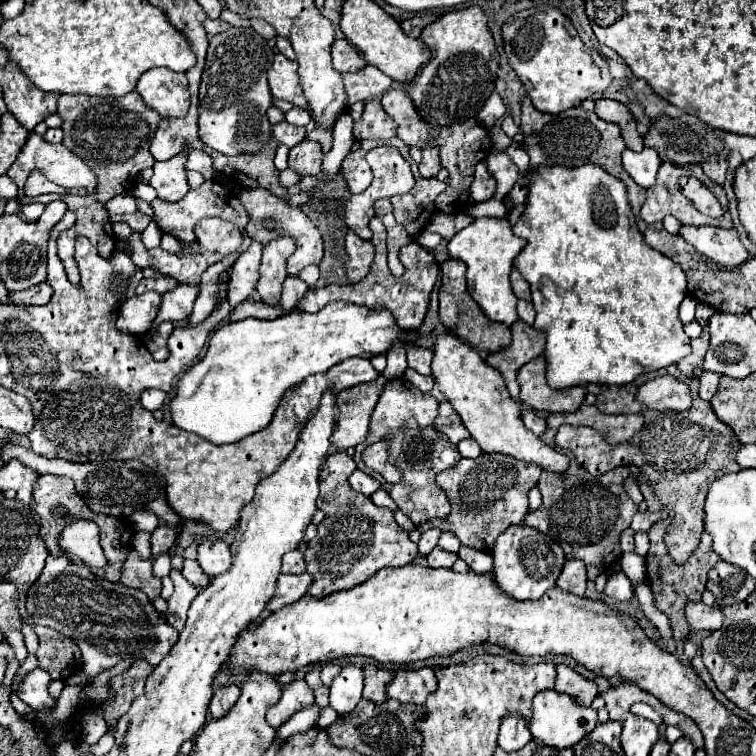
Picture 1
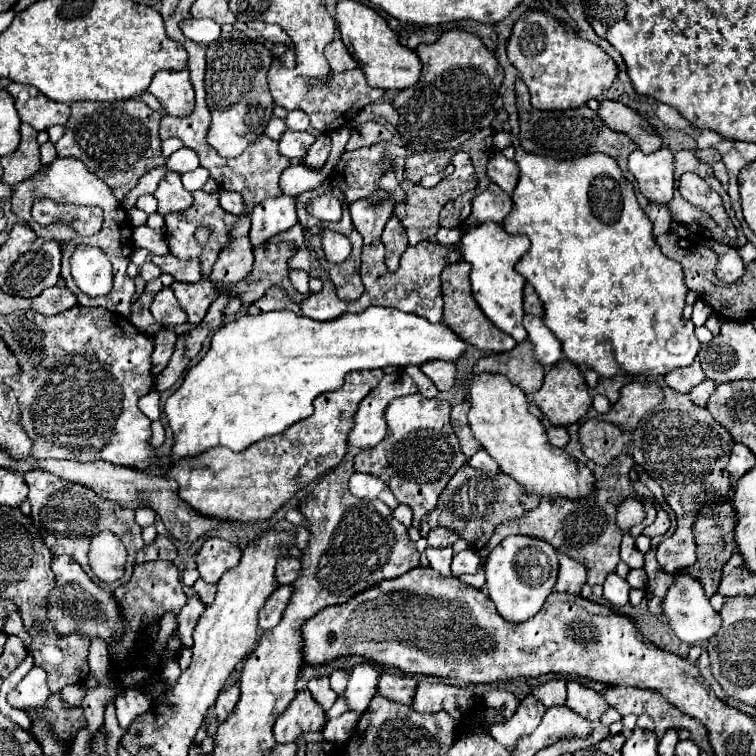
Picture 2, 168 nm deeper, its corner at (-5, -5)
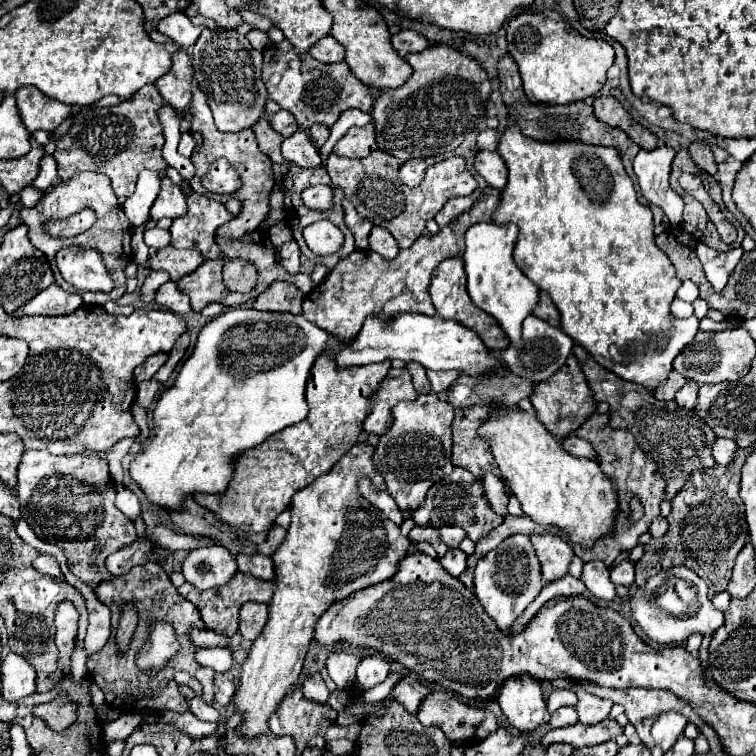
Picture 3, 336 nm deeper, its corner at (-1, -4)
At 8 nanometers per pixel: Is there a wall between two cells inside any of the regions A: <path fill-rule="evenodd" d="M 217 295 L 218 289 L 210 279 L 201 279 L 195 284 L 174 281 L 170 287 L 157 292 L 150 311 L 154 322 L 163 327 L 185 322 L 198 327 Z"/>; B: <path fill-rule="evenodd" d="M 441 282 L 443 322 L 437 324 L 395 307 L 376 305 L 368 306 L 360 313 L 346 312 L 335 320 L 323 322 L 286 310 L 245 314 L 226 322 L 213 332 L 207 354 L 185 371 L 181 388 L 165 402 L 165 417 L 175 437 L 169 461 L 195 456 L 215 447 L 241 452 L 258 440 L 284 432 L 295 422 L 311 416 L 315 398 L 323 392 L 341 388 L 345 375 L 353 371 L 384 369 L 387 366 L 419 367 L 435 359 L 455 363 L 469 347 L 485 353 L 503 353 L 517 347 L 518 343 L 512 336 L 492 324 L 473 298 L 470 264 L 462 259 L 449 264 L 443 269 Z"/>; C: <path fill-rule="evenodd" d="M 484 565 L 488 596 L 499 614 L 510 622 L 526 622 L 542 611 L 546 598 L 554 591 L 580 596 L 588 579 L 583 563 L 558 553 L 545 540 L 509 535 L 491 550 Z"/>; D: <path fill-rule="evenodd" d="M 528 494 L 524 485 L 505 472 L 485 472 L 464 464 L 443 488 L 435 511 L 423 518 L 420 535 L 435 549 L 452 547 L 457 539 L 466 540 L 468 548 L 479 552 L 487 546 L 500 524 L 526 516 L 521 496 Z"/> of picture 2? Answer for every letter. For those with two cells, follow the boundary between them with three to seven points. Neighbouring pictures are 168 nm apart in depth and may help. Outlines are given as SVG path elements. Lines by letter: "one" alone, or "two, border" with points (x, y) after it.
A: two, border (170, 286), (170, 290), (178, 301), (187, 321)
B: two, border (442, 322), (450, 327), (469, 346)
C: two, border (558, 553), (558, 574), (553, 587), (554, 590)
D: two, border (427, 535), (433, 527), (444, 526), (452, 530), (459, 538)

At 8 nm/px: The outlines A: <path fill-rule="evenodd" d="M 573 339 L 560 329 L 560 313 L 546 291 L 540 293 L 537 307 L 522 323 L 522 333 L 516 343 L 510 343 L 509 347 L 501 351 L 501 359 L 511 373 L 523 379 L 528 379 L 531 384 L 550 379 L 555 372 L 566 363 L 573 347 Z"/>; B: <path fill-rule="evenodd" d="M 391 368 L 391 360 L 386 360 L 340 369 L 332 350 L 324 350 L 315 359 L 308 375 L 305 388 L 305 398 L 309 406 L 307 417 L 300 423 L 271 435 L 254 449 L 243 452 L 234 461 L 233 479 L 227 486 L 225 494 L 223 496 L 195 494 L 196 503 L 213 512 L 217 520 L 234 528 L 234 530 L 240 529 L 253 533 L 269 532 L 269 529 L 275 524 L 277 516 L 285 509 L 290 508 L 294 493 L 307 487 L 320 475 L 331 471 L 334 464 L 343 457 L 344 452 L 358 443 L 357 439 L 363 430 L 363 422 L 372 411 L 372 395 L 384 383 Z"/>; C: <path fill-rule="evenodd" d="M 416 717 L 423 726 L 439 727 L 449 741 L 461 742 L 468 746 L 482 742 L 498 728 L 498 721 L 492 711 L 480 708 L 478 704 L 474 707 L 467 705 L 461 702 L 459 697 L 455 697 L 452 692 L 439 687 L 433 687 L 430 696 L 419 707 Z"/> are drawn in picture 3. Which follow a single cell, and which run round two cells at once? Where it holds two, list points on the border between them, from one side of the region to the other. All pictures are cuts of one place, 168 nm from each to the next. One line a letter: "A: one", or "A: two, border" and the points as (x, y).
A: two, border (531, 314), (545, 320), (559, 328)
B: one
C: one

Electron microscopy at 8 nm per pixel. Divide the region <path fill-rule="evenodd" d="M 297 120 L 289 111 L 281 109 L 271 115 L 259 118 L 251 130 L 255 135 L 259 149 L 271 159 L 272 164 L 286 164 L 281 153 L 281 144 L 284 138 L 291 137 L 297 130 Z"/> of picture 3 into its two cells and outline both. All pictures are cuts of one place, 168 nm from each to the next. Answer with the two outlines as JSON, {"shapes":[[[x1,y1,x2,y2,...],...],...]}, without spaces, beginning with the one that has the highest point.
{"shapes":[[[281,109,271,115,266,116,269,125,274,131,277,131,280,135,283,135,283,138,291,137,294,135,297,130,297,120,294,119,292,115,290,115,289,111,284,111]],[[266,115,261,116,259,121,251,126,251,130,253,130,259,149,271,159,272,164,286,164,285,158,283,158,281,153,283,135,271,128]]]}

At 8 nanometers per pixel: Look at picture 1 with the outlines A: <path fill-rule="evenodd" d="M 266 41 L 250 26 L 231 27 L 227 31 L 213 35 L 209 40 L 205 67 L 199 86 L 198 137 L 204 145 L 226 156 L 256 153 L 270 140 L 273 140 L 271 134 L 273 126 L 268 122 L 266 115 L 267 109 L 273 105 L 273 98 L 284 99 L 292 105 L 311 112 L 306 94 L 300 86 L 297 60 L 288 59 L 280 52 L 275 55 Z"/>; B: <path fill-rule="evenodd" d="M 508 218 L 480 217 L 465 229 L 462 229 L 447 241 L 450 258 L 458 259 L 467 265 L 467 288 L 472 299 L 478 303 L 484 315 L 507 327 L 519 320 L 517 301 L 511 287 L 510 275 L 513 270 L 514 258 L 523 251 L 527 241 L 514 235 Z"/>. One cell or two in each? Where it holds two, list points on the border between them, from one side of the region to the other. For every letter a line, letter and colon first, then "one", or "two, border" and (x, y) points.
A: two, border (274, 54), (266, 72), (267, 84), (273, 97)
B: one

